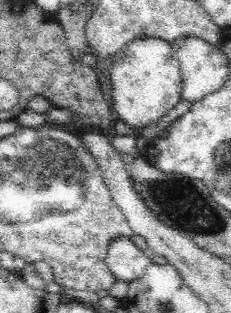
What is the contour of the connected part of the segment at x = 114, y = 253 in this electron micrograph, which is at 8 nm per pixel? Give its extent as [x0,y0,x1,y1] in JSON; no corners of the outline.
[106,238,150,282]

